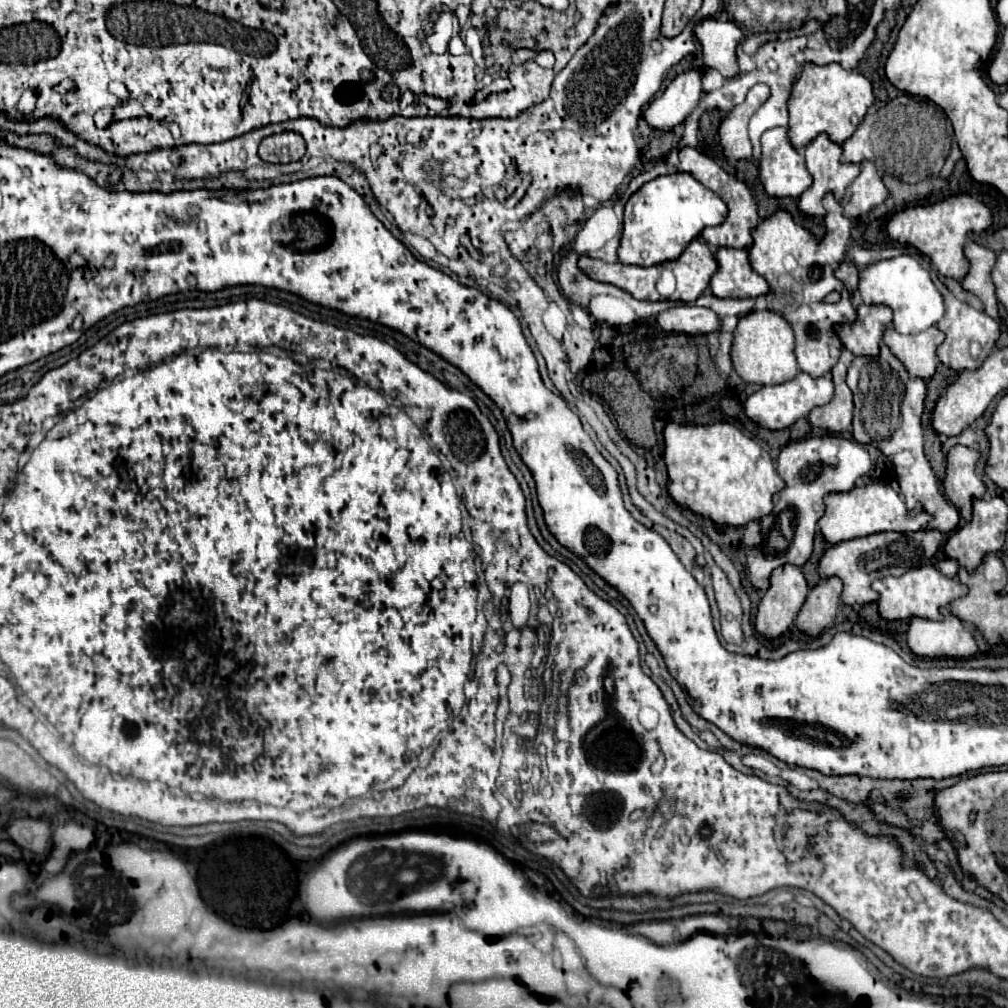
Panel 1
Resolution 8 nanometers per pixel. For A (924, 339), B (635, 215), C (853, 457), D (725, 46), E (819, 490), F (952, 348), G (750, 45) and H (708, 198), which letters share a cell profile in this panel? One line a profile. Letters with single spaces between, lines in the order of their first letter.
A
B H
C E
D
F
G

